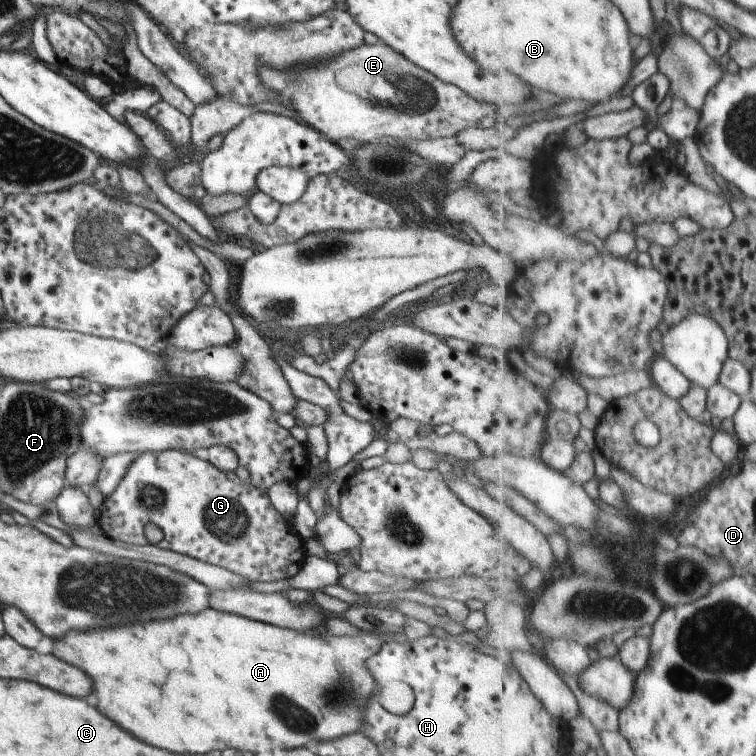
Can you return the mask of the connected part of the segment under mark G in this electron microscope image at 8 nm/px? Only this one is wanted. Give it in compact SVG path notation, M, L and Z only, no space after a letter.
M167 449L137 455L125 469L117 486L104 497L99 507L97 526L106 537L128 545L147 545L143 528L153 524L163 537L156 544L160 549L223 567L246 581L275 582L291 578L304 564L306 555L301 538L292 526L287 526L269 502L268 494L244 482L235 482L207 461L200 460L189 451Z

